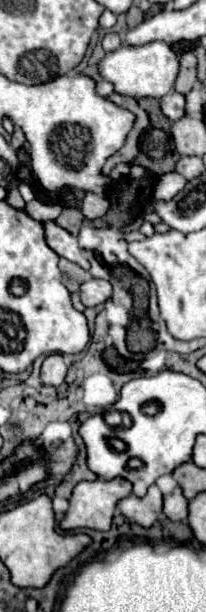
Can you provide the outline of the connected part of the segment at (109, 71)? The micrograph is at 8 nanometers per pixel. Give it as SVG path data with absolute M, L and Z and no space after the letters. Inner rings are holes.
M149 42L145 46L121 46L115 52L105 54L101 60L101 74L105 80L115 84L115 92L133 98L161 98L171 92L179 72L177 54L165 42Z

